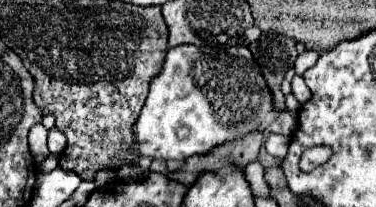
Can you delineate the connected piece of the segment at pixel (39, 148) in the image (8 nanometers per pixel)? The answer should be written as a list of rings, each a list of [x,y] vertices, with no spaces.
[[[41,123],[35,125],[29,131],[29,147],[31,147],[31,153],[33,153],[33,163],[35,163],[37,171],[41,171],[41,163],[49,155],[49,149],[47,149],[47,129]]]

